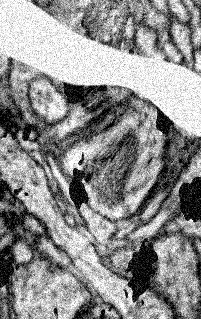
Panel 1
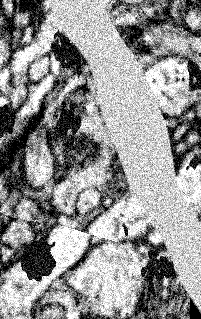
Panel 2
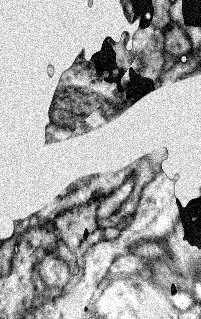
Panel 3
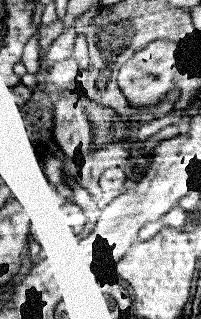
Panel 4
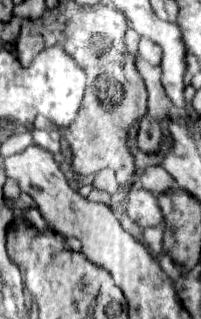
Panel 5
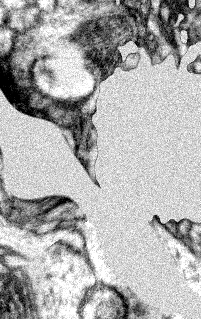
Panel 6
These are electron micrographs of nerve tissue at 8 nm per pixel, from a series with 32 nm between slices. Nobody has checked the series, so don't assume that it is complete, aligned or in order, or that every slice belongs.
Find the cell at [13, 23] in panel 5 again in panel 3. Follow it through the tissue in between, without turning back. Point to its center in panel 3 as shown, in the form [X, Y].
[177, 45]

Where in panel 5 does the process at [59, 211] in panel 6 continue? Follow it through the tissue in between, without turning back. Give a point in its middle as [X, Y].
[105, 178]

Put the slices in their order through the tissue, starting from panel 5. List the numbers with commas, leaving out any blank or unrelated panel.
5, 2, 4, 6, 1, 3

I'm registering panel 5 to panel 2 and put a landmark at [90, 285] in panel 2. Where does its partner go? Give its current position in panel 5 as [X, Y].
[81, 293]

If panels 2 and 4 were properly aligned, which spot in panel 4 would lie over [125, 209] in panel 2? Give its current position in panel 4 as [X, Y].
[148, 190]

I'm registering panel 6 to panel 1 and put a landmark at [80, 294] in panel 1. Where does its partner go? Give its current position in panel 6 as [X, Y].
[84, 278]

